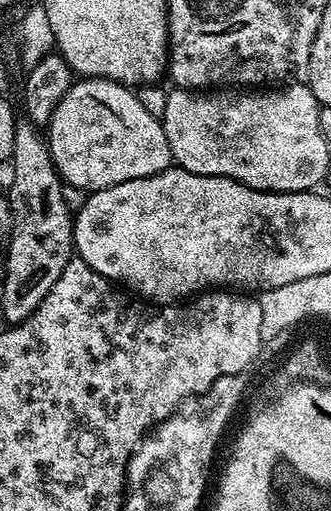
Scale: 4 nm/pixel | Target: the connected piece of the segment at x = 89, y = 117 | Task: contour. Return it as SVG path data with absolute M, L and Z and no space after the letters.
M81 77L73 81L66 96L62 96L58 108L54 108L54 116L47 124L46 137L56 171L71 189L73 186L76 190L84 190L83 192L105 190L126 180L161 174L173 165L163 121L157 115L155 118L136 94L139 93L123 82L109 78Z

